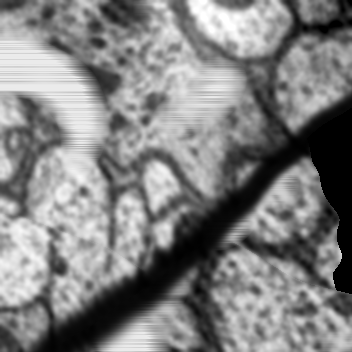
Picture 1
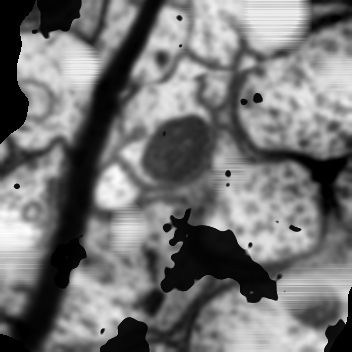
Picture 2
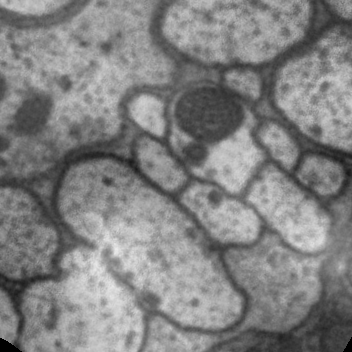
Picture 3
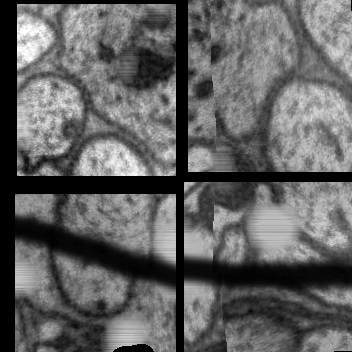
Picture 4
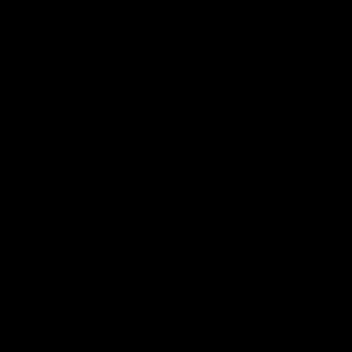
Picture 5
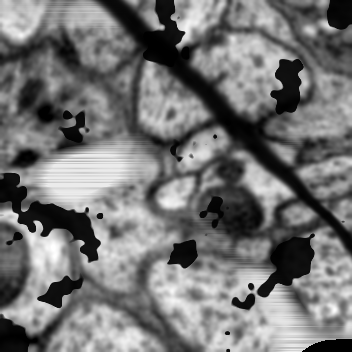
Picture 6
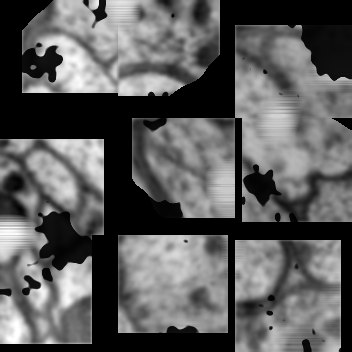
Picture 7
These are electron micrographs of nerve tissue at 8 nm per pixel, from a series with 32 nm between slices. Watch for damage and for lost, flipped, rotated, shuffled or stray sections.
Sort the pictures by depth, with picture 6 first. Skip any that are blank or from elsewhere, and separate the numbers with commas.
6, 3, 7, 4, 1, 2

